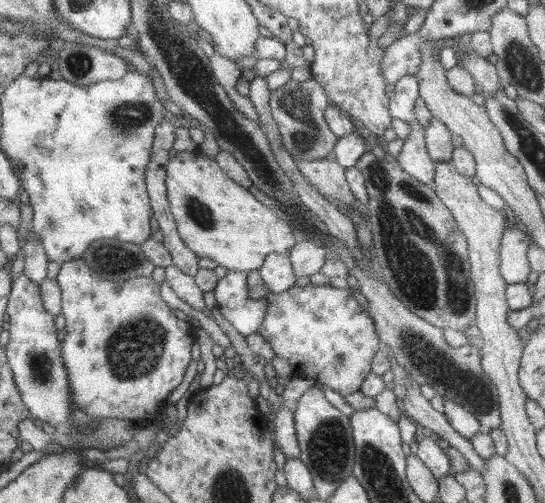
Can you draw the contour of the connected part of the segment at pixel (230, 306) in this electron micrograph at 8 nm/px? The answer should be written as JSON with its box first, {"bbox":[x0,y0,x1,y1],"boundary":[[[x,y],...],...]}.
{"bbox":[214,270,266,337],"boundary":[[[229,270],[227,276],[218,280],[214,287],[216,306],[221,315],[245,337],[257,333],[266,312],[266,299],[251,299],[247,295],[247,273]]]}

